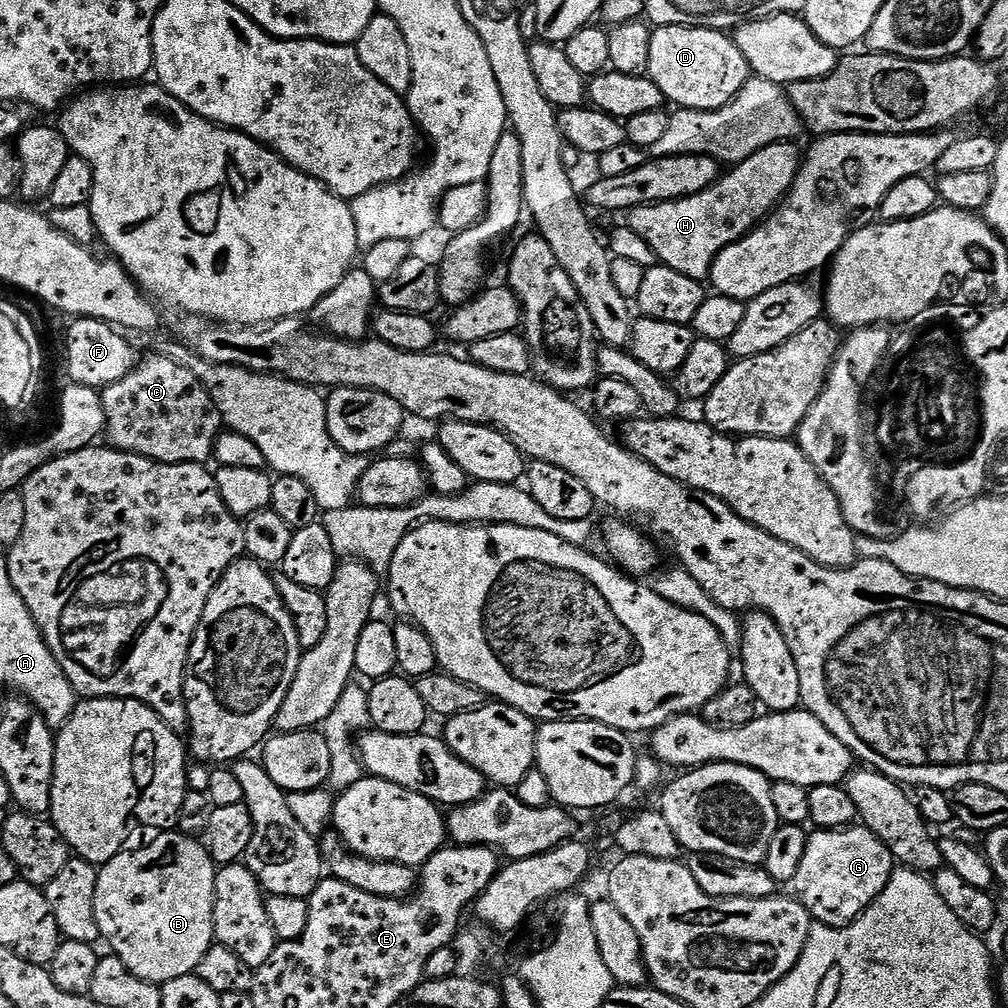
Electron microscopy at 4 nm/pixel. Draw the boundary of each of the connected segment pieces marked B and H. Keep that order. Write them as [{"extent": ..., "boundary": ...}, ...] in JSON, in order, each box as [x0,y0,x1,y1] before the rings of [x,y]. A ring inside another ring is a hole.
[{"extent":[94,834,218,986],"boundary":[[[168,834],[157,835],[160,837],[153,844],[148,844],[145,848],[138,849],[137,852],[131,852],[131,850],[120,852],[109,864],[103,865],[102,874],[98,878],[98,890],[94,894],[94,914],[98,918],[98,930],[103,943],[105,945],[108,943],[112,947],[109,948],[111,955],[117,956],[122,962],[122,966],[126,966],[126,970],[130,970],[130,974],[138,974],[138,978],[161,986],[174,978],[193,975],[198,962],[202,962],[202,958],[206,955],[206,950],[210,950],[213,946],[216,935],[214,930],[214,882],[218,867],[201,841],[199,844],[198,841],[191,840],[188,836],[164,835]]]},{"extent":[626,142,802,282],"boundary":[[[792,142],[771,144],[750,154],[750,158],[746,158],[740,164],[729,167],[715,184],[711,184],[698,194],[681,200],[633,208],[626,216],[627,227],[632,228],[634,234],[642,234],[642,238],[646,238],[650,250],[654,250],[659,263],[678,270],[678,274],[686,274],[686,278],[694,278],[701,282],[707,281],[711,277],[712,263],[716,260],[716,255],[723,248],[730,246],[736,240],[741,240],[744,235],[752,231],[792,189],[802,163],[802,152],[799,152],[796,146]]]}]

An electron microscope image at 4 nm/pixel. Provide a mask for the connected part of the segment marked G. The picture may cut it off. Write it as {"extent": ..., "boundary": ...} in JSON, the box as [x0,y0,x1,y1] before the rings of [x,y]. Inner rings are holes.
{"extent":[795,826,893,928],"boundary":[[[849,826],[816,830],[809,835],[802,866],[798,866],[795,895],[815,923],[828,928],[845,928],[876,901],[882,890],[886,890],[893,867],[890,850],[868,828]]]}

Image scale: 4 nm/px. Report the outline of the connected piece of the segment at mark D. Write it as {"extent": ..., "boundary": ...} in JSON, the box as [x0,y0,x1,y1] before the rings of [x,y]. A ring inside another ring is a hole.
{"extent":[647,24,750,112],"boundary":[[[671,24],[665,28],[651,29],[650,58],[648,59],[647,77],[662,90],[665,101],[676,103],[677,109],[693,108],[712,112],[730,103],[742,90],[750,78],[750,69],[742,50],[738,50],[735,39],[727,31],[714,28],[687,28],[681,24]]]}

